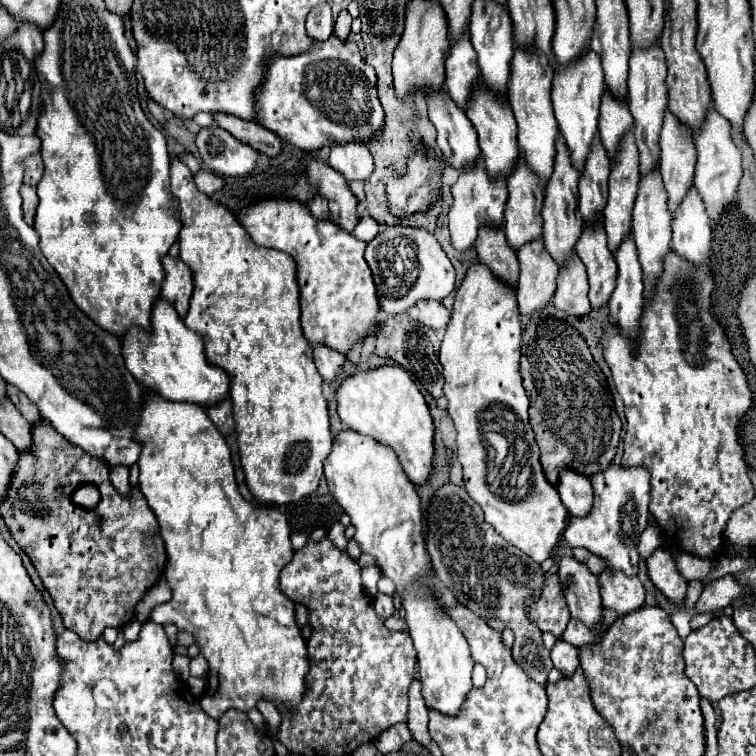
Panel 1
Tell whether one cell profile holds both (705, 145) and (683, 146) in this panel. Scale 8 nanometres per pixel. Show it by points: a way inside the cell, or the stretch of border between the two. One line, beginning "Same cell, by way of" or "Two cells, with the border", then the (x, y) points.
Two cells, with the border (693, 185), (693, 181), (695, 180), (695, 165), (697, 162), (697, 152), (693, 141), (694, 134)

